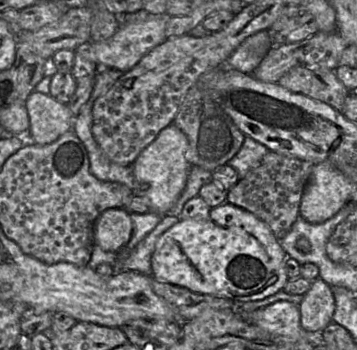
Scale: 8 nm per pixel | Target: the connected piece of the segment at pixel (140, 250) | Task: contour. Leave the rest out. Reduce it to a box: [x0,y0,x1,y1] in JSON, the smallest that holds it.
[88,216,182,277]

